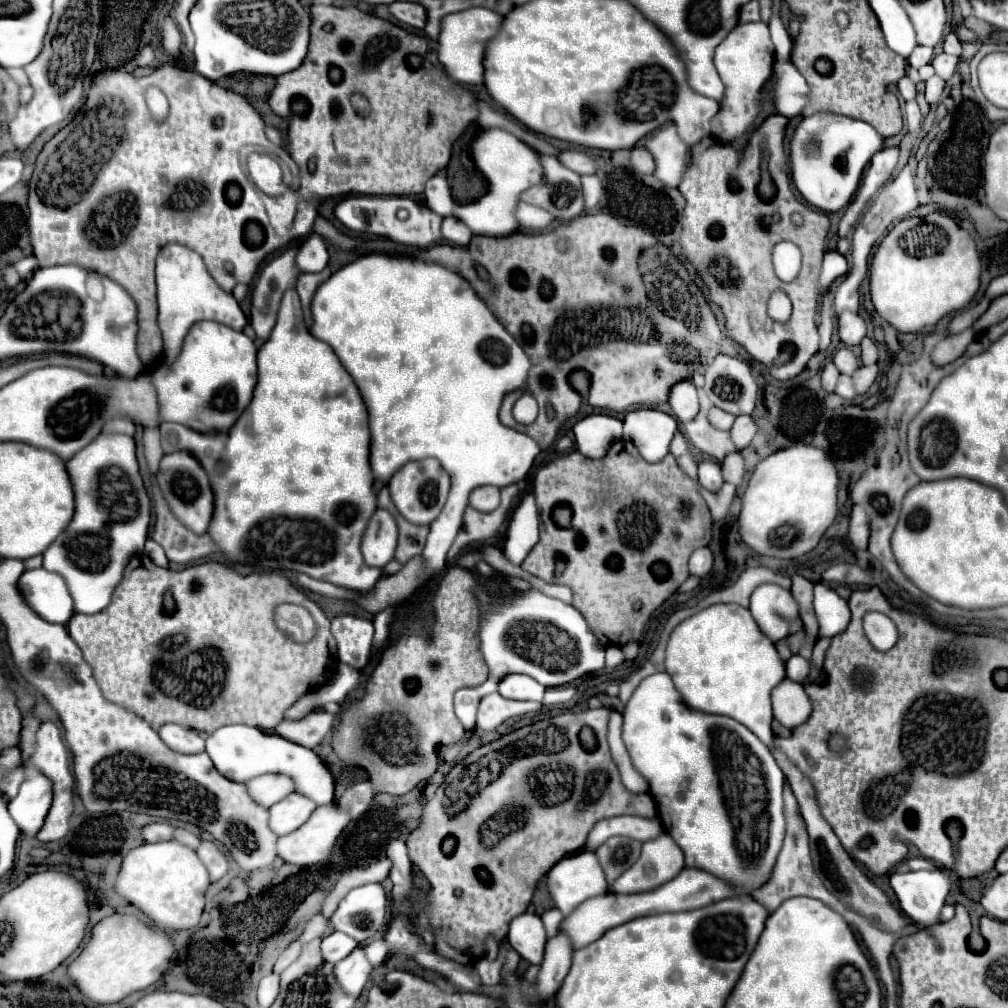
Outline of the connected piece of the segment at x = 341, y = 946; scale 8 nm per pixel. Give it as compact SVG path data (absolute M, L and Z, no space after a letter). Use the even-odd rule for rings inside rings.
M335 931L335 933L331 933L331 935L327 935L327 937L323 939L323 943L321 943L321 951L323 951L325 961L335 965L337 961L345 959L357 945L359 945L359 943L353 941L349 935Z

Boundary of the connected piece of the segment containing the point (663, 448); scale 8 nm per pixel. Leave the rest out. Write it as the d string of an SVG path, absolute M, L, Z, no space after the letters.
M637 409L625 415L623 437L633 441L641 457L649 463L661 461L669 453L669 443L679 431L679 423L657 409Z

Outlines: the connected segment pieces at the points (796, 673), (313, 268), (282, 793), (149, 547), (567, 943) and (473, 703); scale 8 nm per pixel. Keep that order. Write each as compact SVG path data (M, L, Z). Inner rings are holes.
M793 655L787 661L787 677L803 683L807 679L807 675L809 675L809 663L801 655Z
M310 234L299 247L297 253L297 267L301 271L309 271L309 273L319 273L321 269L325 269L329 263L329 252L323 238L318 234Z
M261 775L247 783L249 795L263 807L271 807L295 791L295 783L285 775Z
M149 539L149 541L147 541L147 545L145 545L145 553L153 559L153 563L157 563L157 566L169 566L169 561L163 548L159 545L159 543L155 543L153 539Z
M565 933L555 935L547 941L545 963L541 963L541 971L537 975L537 987L543 997L553 997L559 991L563 979L571 969L573 951L573 943Z
M479 585L477 589L477 595L479 595L479 601L481 601L481 631L479 631L479 639L481 639L481 651L483 651L483 657L489 665L489 679L479 685L479 687L473 687L473 689L459 689L455 693L455 713L461 721L461 725L467 729L467 731L473 731L475 729L475 715L477 715L477 707L479 707L479 701L489 695L489 693L495 693L497 691L497 685L499 681L509 675L509 673L523 673L523 675L529 675L533 679L537 679L543 687L557 687L557 685L565 685L565 683L571 683L587 673L593 673L593 671L599 671L605 667L605 647L599 643L599 639L591 633L587 621L583 619L583 615L573 607L573 605L567 605L559 599L551 599L535 589L529 589L529 591L515 591L511 595L501 595L501 593L493 593L489 591L485 585ZM521 621L541 621L541 623L551 623L563 631L569 633L571 639L575 639L577 643L577 649L579 649L579 661L575 665L571 665L569 669L565 671L549 671L545 669L543 665L537 665L537 663L531 663L523 657L519 657L513 647L507 643L507 633L509 629L513 627L513 623L521 623Z

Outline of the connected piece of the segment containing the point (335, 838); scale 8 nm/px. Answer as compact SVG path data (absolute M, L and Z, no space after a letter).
M337 803L321 805L321 807L317 807L317 811L309 817L309 821L305 825L301 825L297 831L293 831L277 841L277 853L285 863L299 865L299 867L327 863L331 859L333 851L339 847L339 839L349 823L351 823L351 815L345 807L339 807Z

